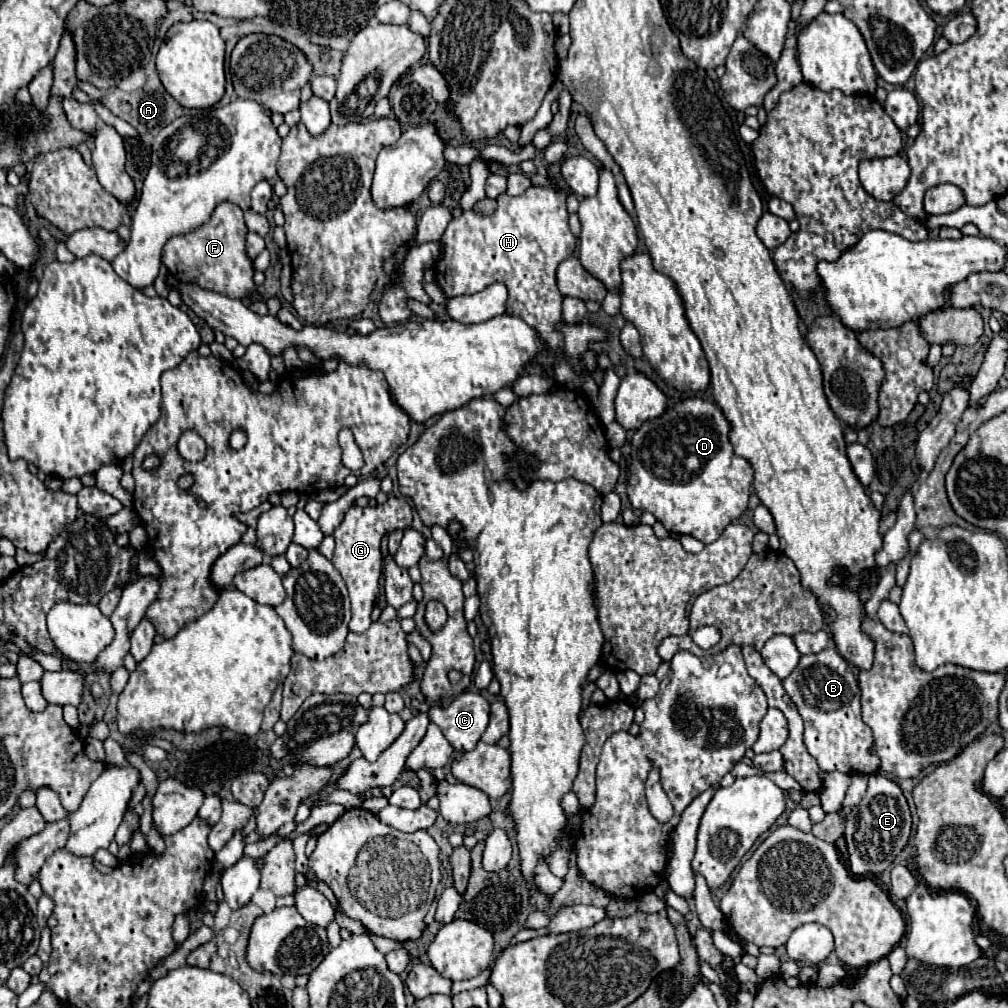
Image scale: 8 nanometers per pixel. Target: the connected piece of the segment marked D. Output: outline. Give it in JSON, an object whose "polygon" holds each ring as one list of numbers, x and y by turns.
{"polygon":[[699,396,685,398,683,402,665,410,659,418,647,420,631,438,631,468,627,484,631,506,641,512,651,512,671,534,689,534,703,544,717,540,731,522,745,514,755,476,749,460,733,452,729,434,731,424,721,408]]}

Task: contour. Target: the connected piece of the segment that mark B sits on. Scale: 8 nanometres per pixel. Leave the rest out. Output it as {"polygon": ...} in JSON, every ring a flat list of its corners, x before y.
{"polygon":[[833,642,819,654,805,654,801,656,797,668,783,680,785,692,795,702,803,722,805,722,805,748,809,754,817,760,819,768,823,772,863,772,863,774,875,774,879,770,879,756,873,754,873,734,869,732,869,726,861,720,861,688,857,684,857,672,851,668,835,650]]}

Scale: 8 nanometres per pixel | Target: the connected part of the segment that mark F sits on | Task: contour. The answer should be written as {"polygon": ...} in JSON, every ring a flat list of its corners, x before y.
{"polygon":[[221,202,211,214,211,220,187,234,173,236,163,246,163,264,173,276,183,282,197,284,201,288,219,292,229,298,245,300,255,292,253,284,253,258,245,252,247,228,243,212,237,204]]}

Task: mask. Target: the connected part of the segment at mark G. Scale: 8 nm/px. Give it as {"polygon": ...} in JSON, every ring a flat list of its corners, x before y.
{"polygon":[[387,498,385,504,379,506,365,506,355,508,351,506,343,518,343,522,335,528,333,538,337,542,333,554,333,566,343,576,349,598,351,598,351,612,353,618,349,622,351,632,365,632,371,626,371,612,375,608,375,600,379,594,379,580,381,580,381,542,387,534,395,530,407,530,413,522,413,506,405,498]]}

